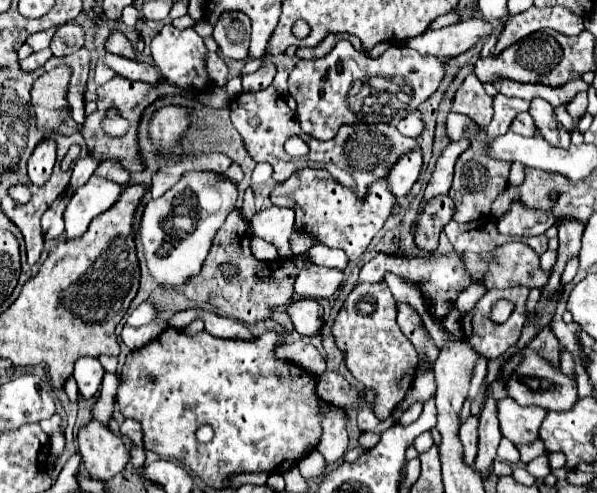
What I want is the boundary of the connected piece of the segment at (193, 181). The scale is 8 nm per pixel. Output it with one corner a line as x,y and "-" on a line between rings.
187,173
163,197
147,203
139,235
145,247
149,273
159,285
179,287
191,275
197,275
201,271
203,259
211,249
215,231
225,223
227,215
233,211
235,199
237,199
235,183
223,181
221,175

